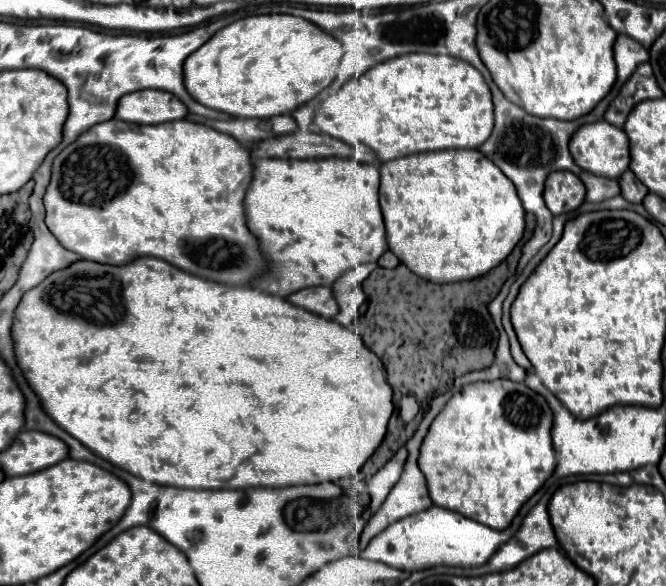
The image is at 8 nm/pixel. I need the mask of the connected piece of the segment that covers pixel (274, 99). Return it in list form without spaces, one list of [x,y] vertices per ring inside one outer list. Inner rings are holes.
[[[254,15],[220,29],[184,65],[184,85],[202,105],[234,117],[288,115],[326,89],[338,75],[342,43],[294,15]]]

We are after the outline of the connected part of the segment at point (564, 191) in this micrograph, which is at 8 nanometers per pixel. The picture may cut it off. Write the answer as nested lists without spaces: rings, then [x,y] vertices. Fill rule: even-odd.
[[[556,171],[548,175],[546,179],[546,191],[544,191],[544,201],[546,207],[552,211],[552,215],[562,215],[570,213],[576,207],[582,205],[586,197],[586,187],[570,171]]]

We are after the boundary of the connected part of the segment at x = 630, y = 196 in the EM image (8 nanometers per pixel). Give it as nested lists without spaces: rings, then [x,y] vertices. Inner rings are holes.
[[[626,171],[620,177],[620,187],[622,187],[622,197],[628,199],[630,203],[642,203],[642,199],[648,195],[648,187],[640,183],[640,193],[638,193],[638,179],[632,171]]]

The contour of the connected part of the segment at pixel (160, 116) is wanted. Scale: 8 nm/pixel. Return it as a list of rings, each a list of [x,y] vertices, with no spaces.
[[[156,89],[128,93],[120,99],[116,109],[116,117],[120,121],[138,125],[158,125],[166,121],[184,119],[186,115],[188,109],[176,95]]]

